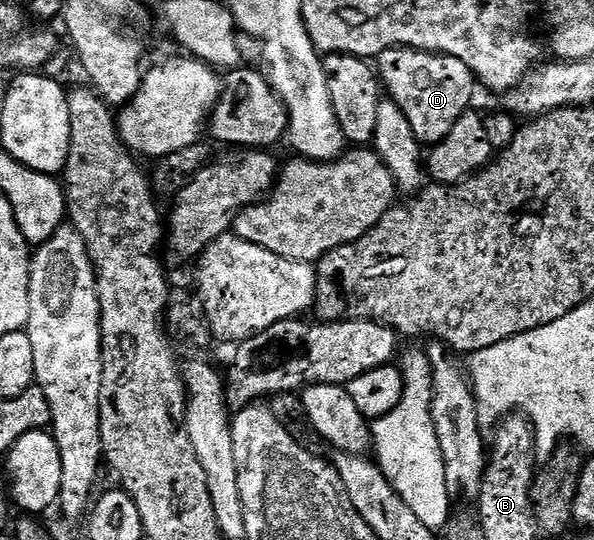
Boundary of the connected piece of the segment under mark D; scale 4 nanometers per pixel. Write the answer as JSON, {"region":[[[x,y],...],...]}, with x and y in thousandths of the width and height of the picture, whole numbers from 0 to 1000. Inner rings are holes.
{"region":[[[655,89],[633,106],[633,133],[653,169],[655,183],[670,193],[710,270],[739,267],[793,198],[801,150],[795,130],[774,107],[742,104],[739,96],[709,96],[699,89]]]}

